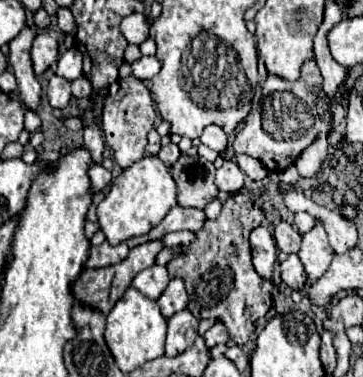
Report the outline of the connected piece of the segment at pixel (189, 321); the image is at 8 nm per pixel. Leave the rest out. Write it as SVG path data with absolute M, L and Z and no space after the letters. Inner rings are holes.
M183 309L183 311L175 313L175 317L171 317L167 323L169 323L169 329L167 329L165 355L175 357L193 345L193 341L197 337L199 321L187 309Z

